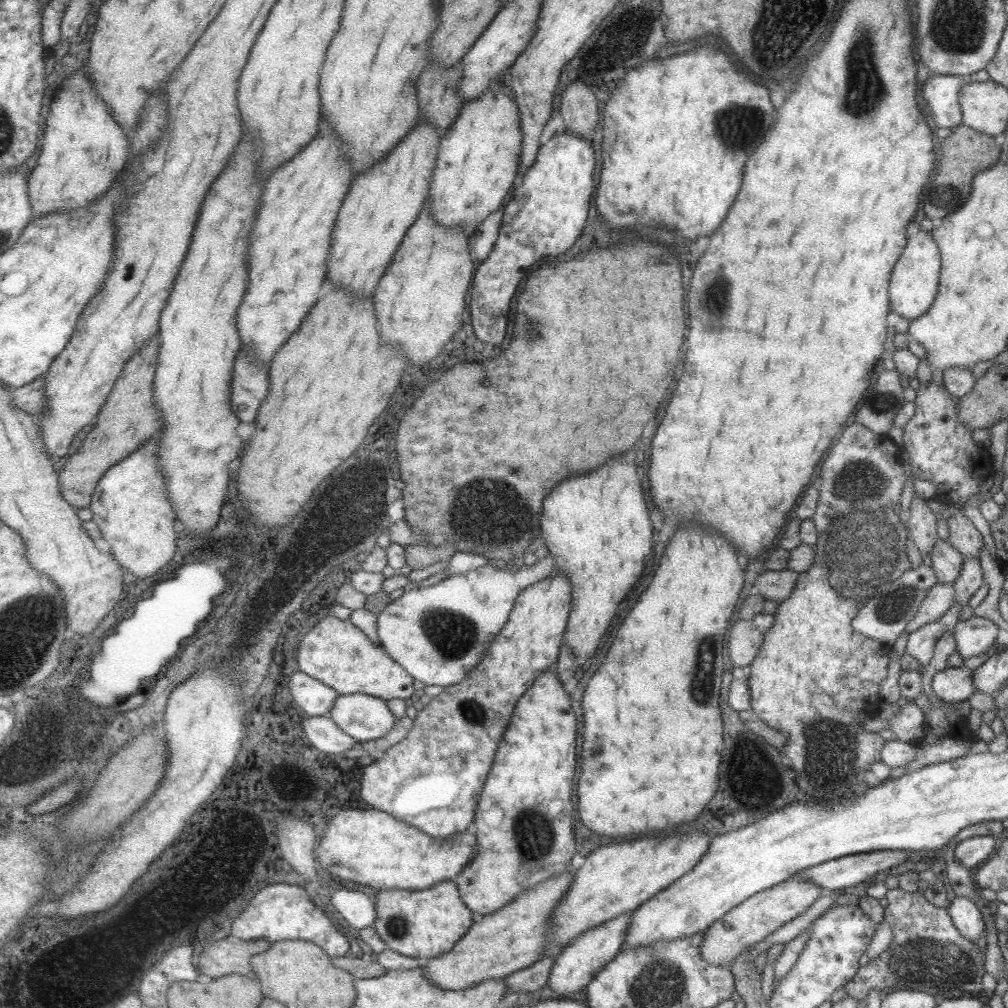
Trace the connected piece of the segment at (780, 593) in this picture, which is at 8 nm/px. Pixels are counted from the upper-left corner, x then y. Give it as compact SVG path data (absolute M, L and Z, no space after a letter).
M766 570L760 575L754 575L753 591L759 592L766 600L780 603L785 600L793 590L798 579L798 573L791 570Z

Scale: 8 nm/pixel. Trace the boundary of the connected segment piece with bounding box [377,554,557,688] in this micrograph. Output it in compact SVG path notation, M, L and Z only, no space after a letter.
M552 554L535 562L531 567L523 566L516 571L510 566L499 570L490 564L467 574L447 576L440 583L429 587L417 587L406 593L403 592L378 616L380 642L411 676L425 685L434 684L446 688L459 684L471 671L475 671L478 664L486 657L492 642L509 622L519 595L526 588L540 583L548 576L554 576L557 573L556 566L557 561Z

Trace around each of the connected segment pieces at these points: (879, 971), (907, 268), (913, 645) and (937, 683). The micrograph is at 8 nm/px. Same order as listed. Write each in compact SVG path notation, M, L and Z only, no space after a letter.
M896 887L887 889L884 897L888 902L884 909L884 920L893 930L893 941L881 955L857 968L853 978L840 987L845 992L844 998L864 1001L869 990L883 988L917 990L919 986L933 986L933 988L945 988L945 990L959 988L965 992L977 992L977 988L981 988L982 974L985 973L985 969L982 968L985 953L981 953L977 944L969 943L965 937L961 937L961 932L953 927L953 922L945 908L937 908L929 904L920 890L908 892Z
M919 230L914 236L907 239L902 253L892 268L888 284L890 310L899 318L905 318L909 322L927 312L937 294L939 273L940 252L938 246L931 234Z
M951 605L936 621L924 624L909 633L905 652L918 662L918 670L923 671L934 653L935 641L947 631L951 631L963 610L961 605Z
M949 667L932 676L931 688L937 698L947 703L959 703L967 700L974 692L972 671L967 667Z

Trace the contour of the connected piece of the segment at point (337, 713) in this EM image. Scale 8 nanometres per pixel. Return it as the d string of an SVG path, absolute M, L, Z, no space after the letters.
M363 693L340 694L329 717L361 742L383 738L397 720L386 700Z

